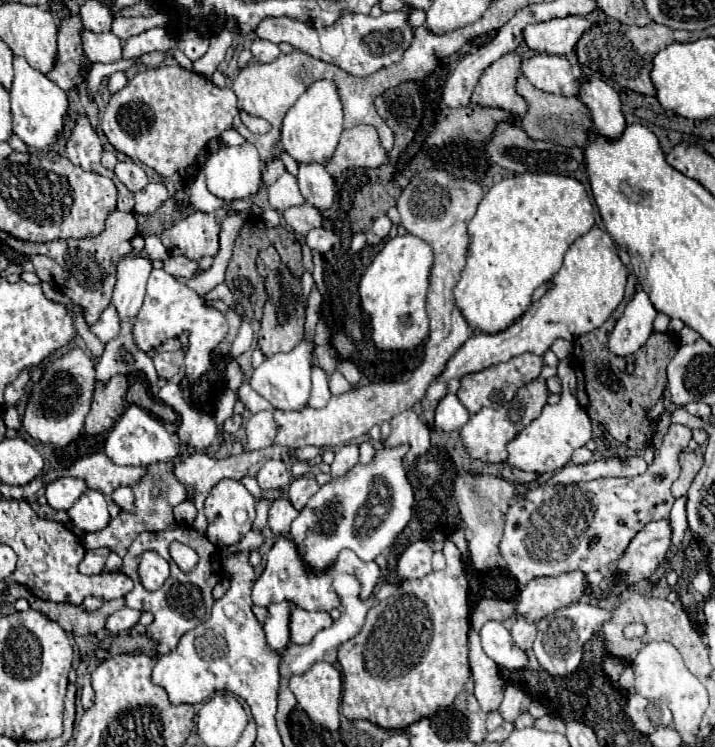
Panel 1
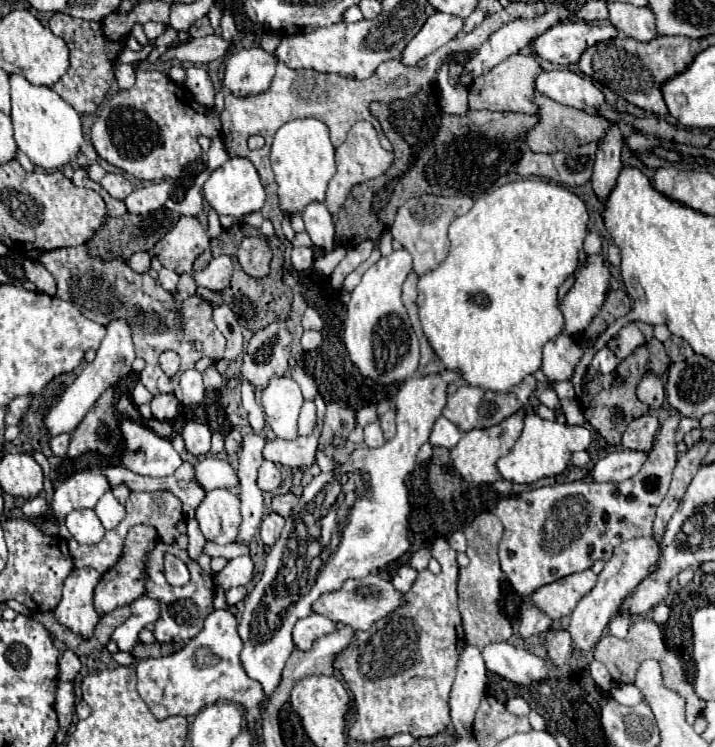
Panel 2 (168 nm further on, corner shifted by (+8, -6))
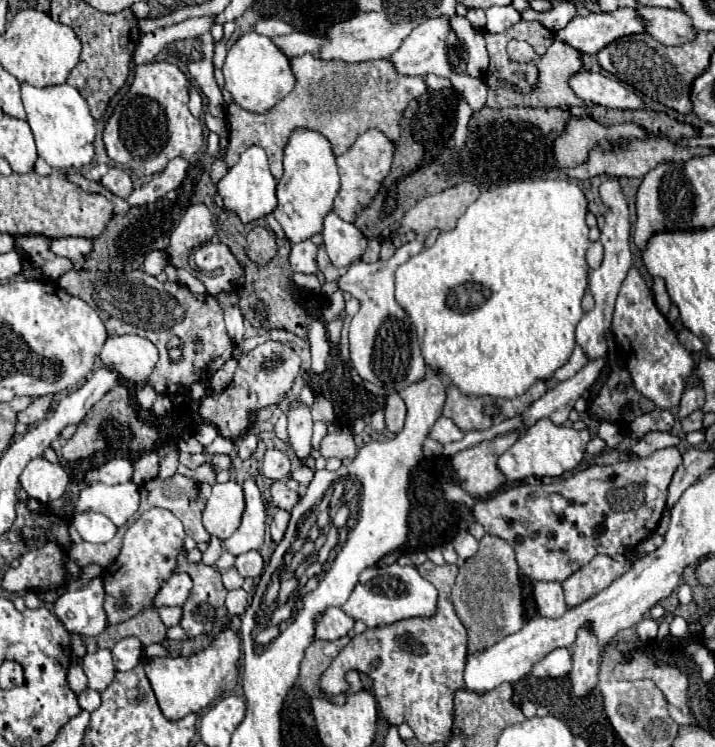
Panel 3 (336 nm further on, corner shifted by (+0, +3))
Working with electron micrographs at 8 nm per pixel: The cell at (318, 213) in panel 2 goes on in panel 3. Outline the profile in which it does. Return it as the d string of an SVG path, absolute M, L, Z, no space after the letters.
M329 212L325 218L323 240L329 258L337 268L347 268L351 262L359 260L367 248L367 238L335 212Z

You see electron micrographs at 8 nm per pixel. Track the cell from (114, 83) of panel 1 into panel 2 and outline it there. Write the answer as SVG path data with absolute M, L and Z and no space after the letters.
M115 65L115 81L119 89L127 89L135 83L135 69L131 65Z

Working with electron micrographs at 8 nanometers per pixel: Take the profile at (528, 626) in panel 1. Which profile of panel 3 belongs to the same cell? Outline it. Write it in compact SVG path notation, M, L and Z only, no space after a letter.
M537 582L533 590L535 602L539 606L541 616L559 618L565 614L567 606L563 600L563 586L561 582Z

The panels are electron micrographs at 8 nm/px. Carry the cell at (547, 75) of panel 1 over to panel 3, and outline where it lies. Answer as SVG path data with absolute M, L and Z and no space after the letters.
M579 72L569 80L571 88L579 98L591 104L599 104L605 108L617 108L617 110L639 110L647 108L643 98L631 92L623 82L611 80L603 74L593 72Z

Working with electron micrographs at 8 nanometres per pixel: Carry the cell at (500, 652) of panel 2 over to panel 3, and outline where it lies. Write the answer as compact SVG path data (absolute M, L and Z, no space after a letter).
M559 648L547 654L541 662L537 662L531 674L537 678L559 678L567 676L569 670L571 670L571 654L567 648Z

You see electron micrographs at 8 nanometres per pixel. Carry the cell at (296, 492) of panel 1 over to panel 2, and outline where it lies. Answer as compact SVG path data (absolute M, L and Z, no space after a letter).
M289 491L287 495L275 495L271 509L273 509L275 513L279 513L281 517L287 517L287 515L291 515L295 503L299 503L299 497Z

